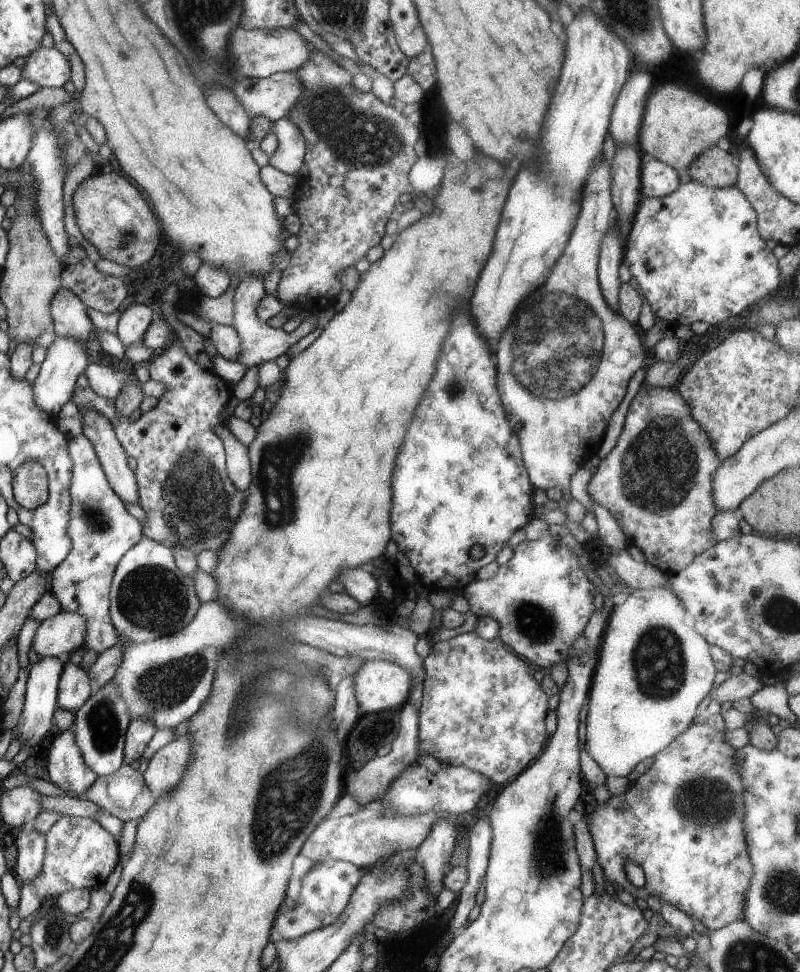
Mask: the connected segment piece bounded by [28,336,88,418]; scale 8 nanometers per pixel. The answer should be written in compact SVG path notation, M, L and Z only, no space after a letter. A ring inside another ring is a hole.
M56 336L55 340L47 347L47 353L40 364L39 371L35 378L28 382L32 388L33 404L45 416L55 418L61 408L69 401L77 374L88 366L86 348L85 344L75 342L71 338L65 338L65 336Z

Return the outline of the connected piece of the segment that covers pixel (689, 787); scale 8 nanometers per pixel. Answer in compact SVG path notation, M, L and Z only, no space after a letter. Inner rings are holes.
M691 724L652 756L653 764L630 783L623 794L610 796L605 804L597 805L595 811L585 817L608 889L612 885L621 887L633 899L645 900L650 894L665 900L710 931L735 920L744 920L744 895L753 874L743 834L743 794L733 756L735 749L725 744L723 736L723 731L718 732L709 724ZM629 859L639 864L645 873L643 888L635 888L626 878L624 864Z

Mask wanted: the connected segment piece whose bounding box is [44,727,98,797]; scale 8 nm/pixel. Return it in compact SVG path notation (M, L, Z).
M70 728L59 732L44 755L49 782L63 792L81 796L98 778L81 760L81 752L73 742Z

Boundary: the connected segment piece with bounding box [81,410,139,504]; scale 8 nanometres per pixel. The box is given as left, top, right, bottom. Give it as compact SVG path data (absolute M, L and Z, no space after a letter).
M81 412L81 433L93 444L93 449L109 487L123 504L139 500L134 472L126 464L126 454L115 437L109 420L99 412Z

